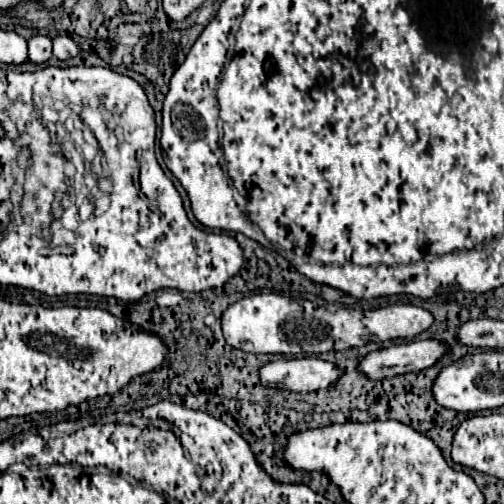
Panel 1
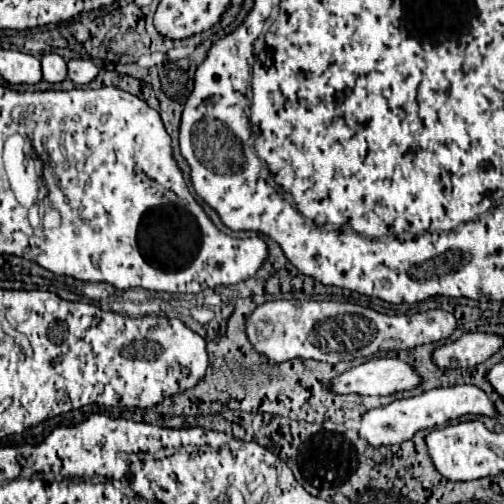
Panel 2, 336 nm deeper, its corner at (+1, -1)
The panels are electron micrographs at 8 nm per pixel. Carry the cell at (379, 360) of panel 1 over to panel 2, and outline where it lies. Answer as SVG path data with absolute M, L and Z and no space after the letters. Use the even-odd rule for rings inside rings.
M465 333L453 343L445 343L439 349L435 349L435 365L439 369L459 369L459 367L475 367L483 363L487 357L491 357L499 347L503 345L503 339L491 333Z

